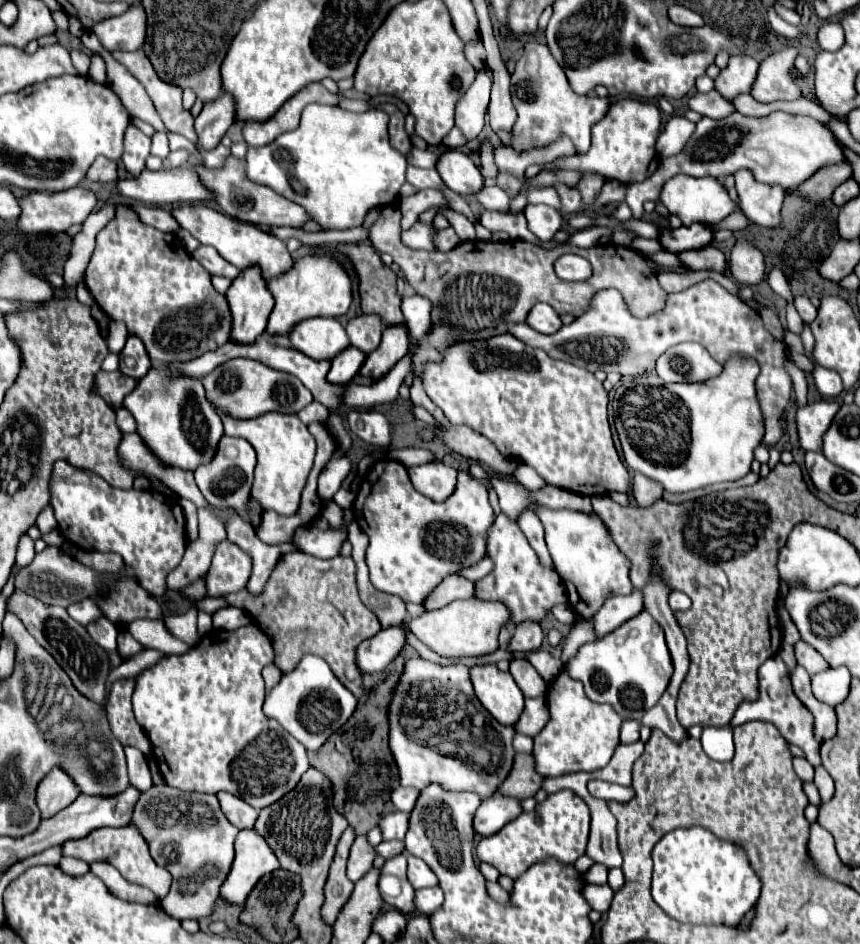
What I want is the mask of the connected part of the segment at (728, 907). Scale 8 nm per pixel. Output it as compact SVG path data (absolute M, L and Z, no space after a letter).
M678 828L668 832L652 850L652 898L674 920L686 924L736 926L754 906L760 882L736 844L716 838L706 828Z

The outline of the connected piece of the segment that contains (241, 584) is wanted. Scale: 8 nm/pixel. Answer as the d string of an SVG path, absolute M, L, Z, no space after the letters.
M222 540L214 548L210 570L206 572L206 596L224 598L246 588L252 576L252 558L230 540Z

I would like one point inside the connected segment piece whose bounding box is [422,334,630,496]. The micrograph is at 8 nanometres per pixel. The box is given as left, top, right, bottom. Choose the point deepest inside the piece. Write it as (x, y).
(554, 415)

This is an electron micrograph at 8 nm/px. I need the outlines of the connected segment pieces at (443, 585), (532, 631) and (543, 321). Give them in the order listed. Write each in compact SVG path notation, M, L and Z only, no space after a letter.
M448 576L444 578L424 600L424 610L434 610L450 604L458 598L472 598L474 596L474 584L460 576Z
M526 622L514 630L514 634L504 650L510 654L528 654L528 652L540 650L542 642L544 642L542 628L536 622Z
M536 304L530 312L528 312L528 318L526 318L526 324L530 328L534 328L536 332L540 334L554 334L562 322L560 322L560 316L554 312L552 306L548 304Z

